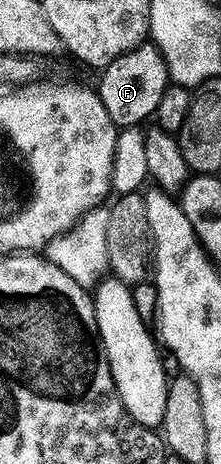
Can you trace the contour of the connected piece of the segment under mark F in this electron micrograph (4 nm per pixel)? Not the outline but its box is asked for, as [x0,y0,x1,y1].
[97,44,169,128]

